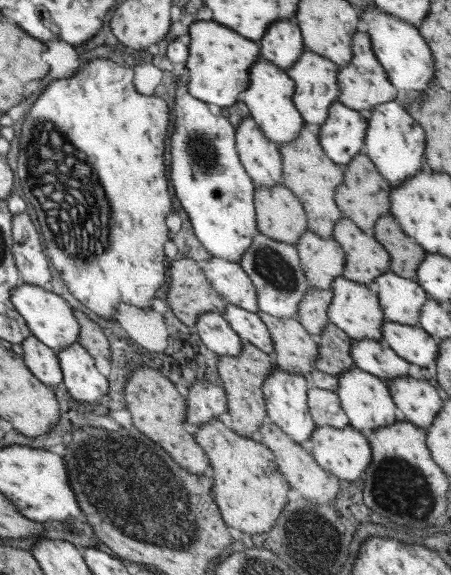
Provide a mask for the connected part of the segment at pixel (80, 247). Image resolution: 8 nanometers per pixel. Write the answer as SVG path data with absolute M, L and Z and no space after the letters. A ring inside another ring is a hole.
M94 58L77 68L76 75L70 79L54 79L43 85L40 97L30 107L28 115L24 115L20 131L20 151L18 151L18 163L16 163L16 177L20 189L28 203L32 205L36 213L36 221L40 227L40 235L44 239L46 255L52 267L59 273L65 289L72 294L84 307L93 311L102 319L112 319L116 313L118 303L128 303L138 309L152 309L150 301L155 299L156 291L166 281L166 267L168 258L164 256L164 243L170 239L167 231L166 215L172 212L172 199L168 193L168 181L166 181L166 165L164 165L164 141L168 137L168 123L170 124L170 109L163 99L155 95L140 95L134 89L133 68L117 65L116 62L104 58Z

